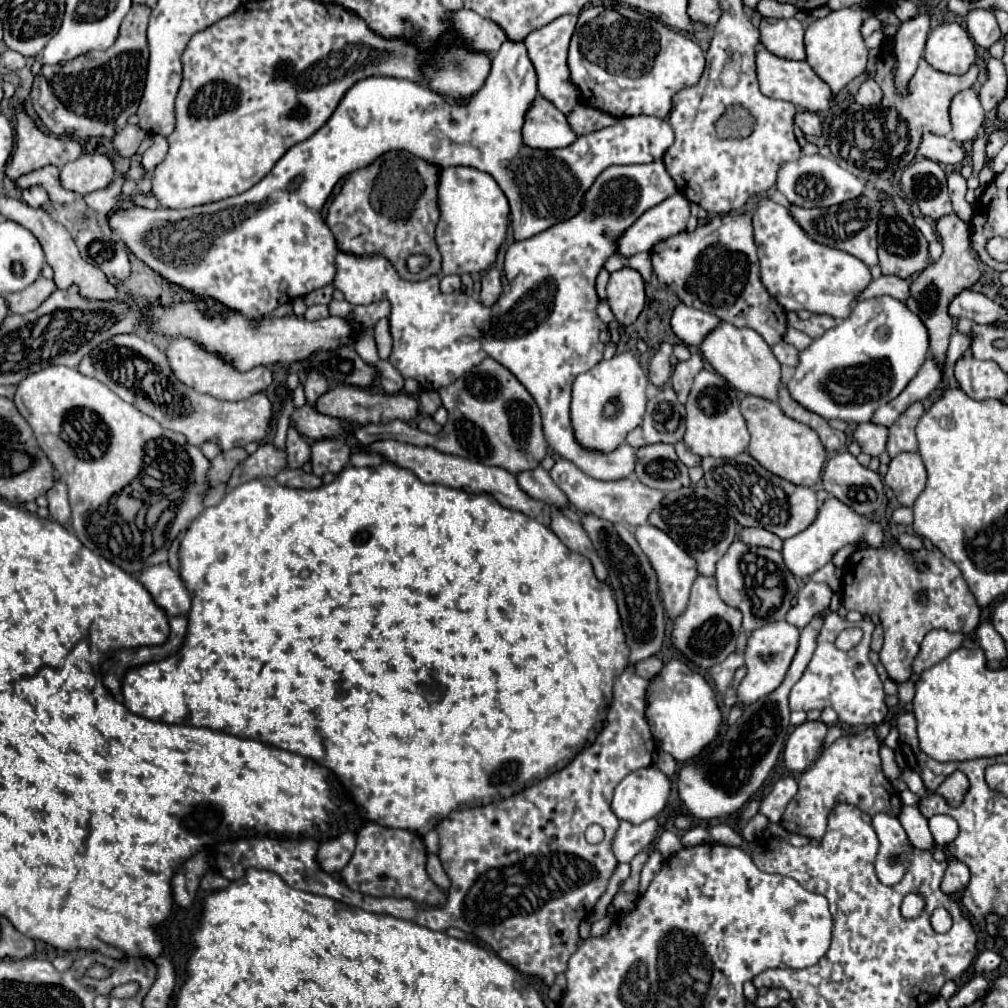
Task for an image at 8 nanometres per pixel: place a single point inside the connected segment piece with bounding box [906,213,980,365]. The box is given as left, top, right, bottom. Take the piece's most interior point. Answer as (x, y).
(957, 269)

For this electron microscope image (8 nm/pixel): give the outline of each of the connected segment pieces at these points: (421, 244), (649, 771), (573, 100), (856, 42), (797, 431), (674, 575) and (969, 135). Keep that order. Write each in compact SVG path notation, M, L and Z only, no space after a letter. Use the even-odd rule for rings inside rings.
M390 151L372 165L350 173L326 215L338 249L352 255L380 253L396 267L398 275L408 281L420 281L440 273L440 253L434 243L434 227L440 215L436 203L438 171L436 165L406 151ZM410 255L426 255L430 259L428 267L412 273L406 265Z
M654 765L632 771L614 789L612 811L618 819L630 823L642 823L650 817L658 817L668 803L670 787L670 777Z
M564 15L564 17L558 17L556 21L540 27L540 29L532 31L524 39L524 45L528 49L528 57L536 69L540 95L544 95L560 111L564 111L564 115L572 113L572 109L580 103L580 89L576 89L576 85L572 85L572 81L568 77L568 61L566 61L570 37L574 33L574 25L576 25L576 15Z
M866 1L832 11L824 19L816 19L808 25L804 35L804 47L806 47L806 63L816 71L816 75L828 83L832 95L838 95L854 77L858 77L866 69L868 61L868 49L864 45L864 39L860 35L862 19L872 15L872 9Z
M746 395L742 399L740 411L752 435L750 455L764 469L768 469L774 475L780 475L782 479L788 479L794 485L812 487L820 481L822 467L826 461L826 451L820 445L820 439L816 437L814 429L808 429L808 425L800 425L800 421L792 421L790 417L786 417L780 405L754 395Z
M646 523L646 525L636 527L636 541L640 543L642 551L650 559L652 569L656 569L658 585L660 585L660 593L664 597L664 609L666 609L668 617L670 619L680 617L680 613L684 613L684 609L688 605L692 581L698 577L696 561L692 561L692 557L688 557L688 553L684 553L684 549L680 549L664 531L656 529L654 525L648 525Z
M964 89L960 91L952 103L950 103L950 121L952 121L952 131L950 137L960 143L974 141L978 131L982 129L984 123L984 111L978 99L978 91Z

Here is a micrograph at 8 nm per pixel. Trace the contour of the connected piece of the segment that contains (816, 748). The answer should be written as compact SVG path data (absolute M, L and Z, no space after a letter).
M804 721L796 725L784 747L784 761L790 771L804 771L818 757L828 725L824 721Z

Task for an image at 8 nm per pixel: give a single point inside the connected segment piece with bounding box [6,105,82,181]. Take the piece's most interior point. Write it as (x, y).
(34, 149)

